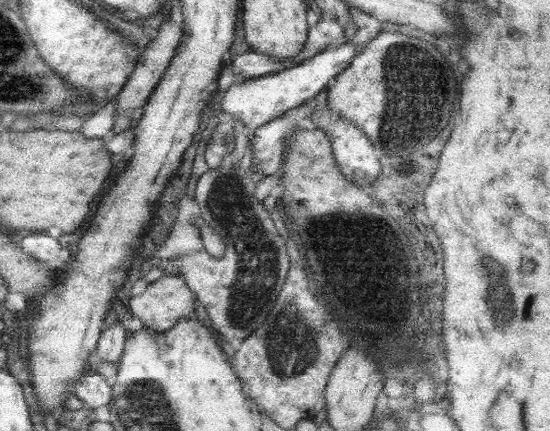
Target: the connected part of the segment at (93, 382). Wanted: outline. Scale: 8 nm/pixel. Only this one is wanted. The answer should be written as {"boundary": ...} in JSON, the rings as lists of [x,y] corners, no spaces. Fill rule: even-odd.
{"boundary":[[[91,366],[74,385],[73,393],[91,410],[107,405],[111,400],[111,387],[105,377],[100,376]]]}

